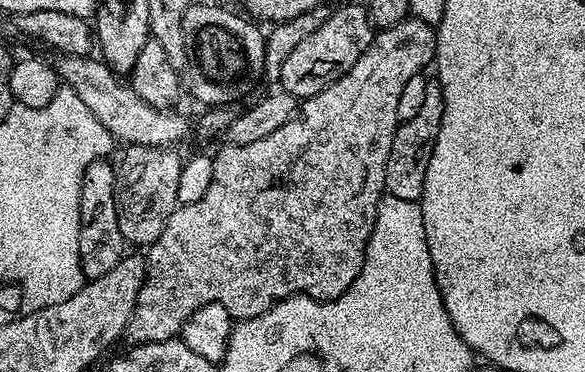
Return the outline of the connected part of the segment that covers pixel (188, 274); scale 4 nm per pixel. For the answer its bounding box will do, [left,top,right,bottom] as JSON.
[125,18,435,345]

